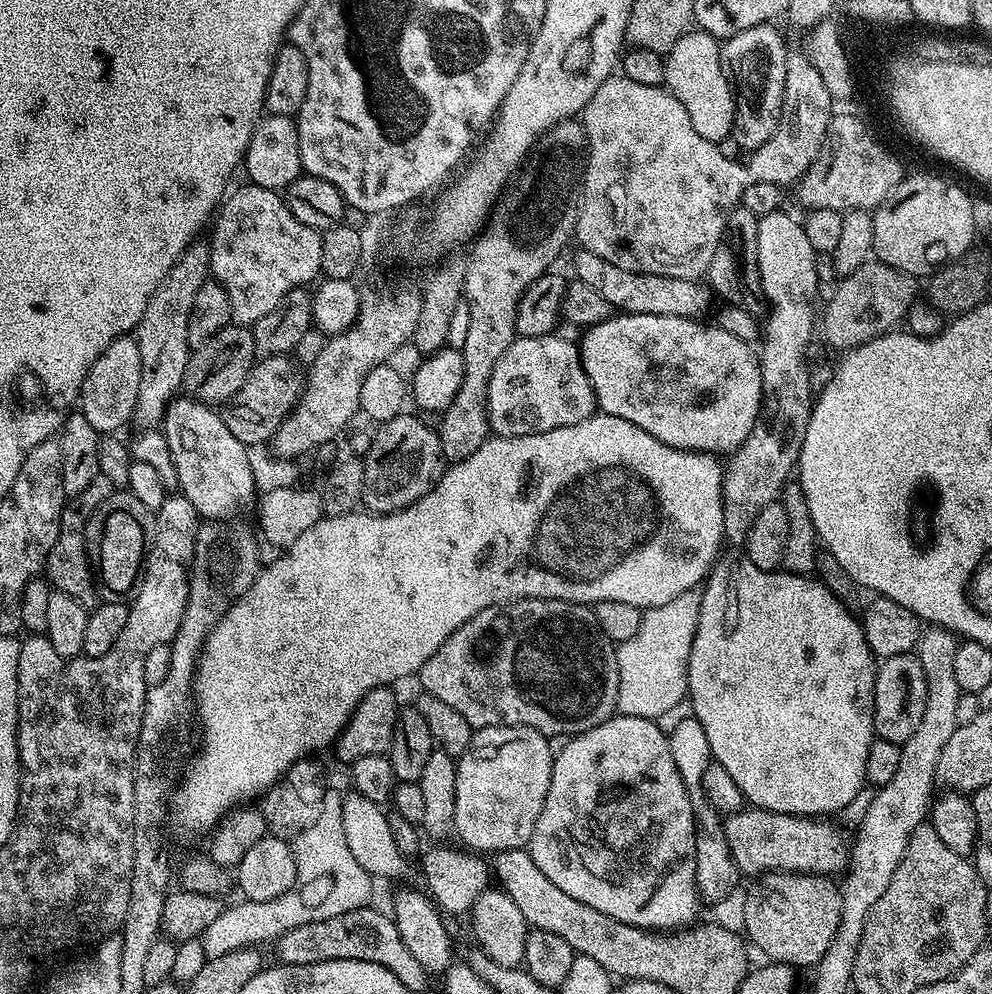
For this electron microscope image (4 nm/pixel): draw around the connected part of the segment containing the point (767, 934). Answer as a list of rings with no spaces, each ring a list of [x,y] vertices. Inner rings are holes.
[[[766,872],[753,879],[745,891],[745,924],[743,935],[750,941],[751,947],[765,952],[769,961],[778,964],[791,964],[797,970],[815,969],[816,964],[830,950],[834,934],[838,934],[838,922],[842,922],[842,898],[839,887],[826,876],[806,876],[802,872]]]

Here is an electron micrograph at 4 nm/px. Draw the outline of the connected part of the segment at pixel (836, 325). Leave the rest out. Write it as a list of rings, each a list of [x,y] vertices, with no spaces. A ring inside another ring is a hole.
[[[867,262],[858,266],[831,289],[832,297],[824,308],[824,336],[829,346],[851,350],[893,331],[918,299],[916,284],[917,277],[889,264]]]

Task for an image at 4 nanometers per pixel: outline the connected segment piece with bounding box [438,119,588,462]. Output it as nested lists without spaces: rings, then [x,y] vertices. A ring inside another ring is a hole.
[[[575,119],[561,120],[553,128],[543,132],[527,160],[520,165],[520,171],[512,177],[510,186],[500,193],[496,205],[488,213],[484,227],[471,241],[472,253],[467,253],[465,262],[465,282],[463,303],[468,305],[469,326],[465,345],[460,349],[466,362],[466,374],[462,374],[462,386],[454,397],[454,402],[445,410],[442,426],[438,430],[442,454],[445,461],[455,462],[470,458],[478,446],[490,439],[488,426],[488,386],[490,374],[494,374],[494,366],[498,366],[498,358],[506,354],[506,350],[517,339],[516,311],[520,301],[520,293],[528,289],[539,276],[553,267],[552,264],[560,256],[560,251],[573,239],[576,230],[576,214],[578,211],[578,189],[582,184],[582,169],[586,163],[588,135],[584,132],[583,123]]]

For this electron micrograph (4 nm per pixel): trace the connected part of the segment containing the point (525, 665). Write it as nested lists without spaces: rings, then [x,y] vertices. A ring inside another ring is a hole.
[[[510,600],[507,604],[495,604],[467,620],[430,658],[420,667],[418,681],[420,688],[428,692],[441,702],[446,702],[453,710],[458,710],[466,722],[470,722],[473,730],[477,728],[493,728],[494,726],[522,726],[533,728],[549,738],[571,738],[580,733],[598,726],[602,722],[612,719],[616,712],[616,699],[618,698],[618,662],[616,661],[616,648],[612,641],[606,638],[604,631],[598,626],[596,613],[591,607],[582,604],[571,604],[565,600]]]

